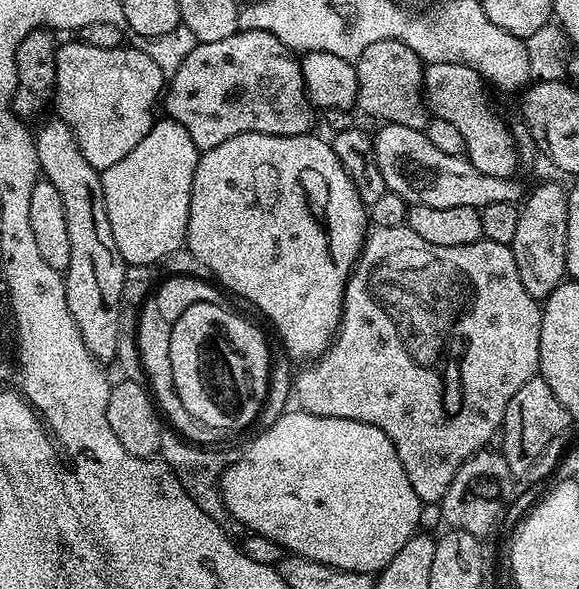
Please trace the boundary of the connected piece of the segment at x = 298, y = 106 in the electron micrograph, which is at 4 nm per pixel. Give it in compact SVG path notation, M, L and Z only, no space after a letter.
M238 29L224 41L198 43L187 53L187 61L168 80L163 95L164 114L173 119L195 141L198 152L209 151L215 145L223 145L239 133L267 133L268 135L308 135L314 130L313 114L315 108L305 92L305 82L301 72L301 59L290 51L279 37L262 31L243 31Z

